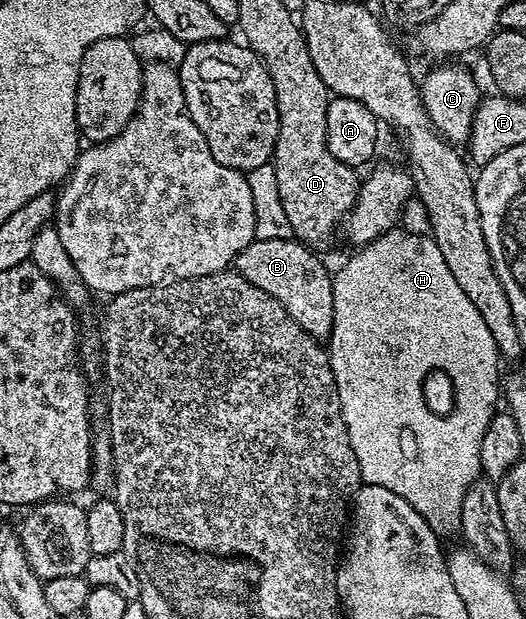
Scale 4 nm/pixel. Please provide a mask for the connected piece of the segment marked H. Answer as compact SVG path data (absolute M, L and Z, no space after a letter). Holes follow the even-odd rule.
M395 226L383 236L377 236L370 244L363 244L358 252L342 269L333 273L334 289L332 298L335 299L334 321L328 339L330 365L336 378L336 390L340 398L340 410L344 418L344 426L348 430L348 442L352 446L352 454L356 454L356 462L360 466L362 480L368 484L384 486L384 490L392 490L392 494L400 494L424 522L440 538L446 538L457 533L460 529L460 502L464 502L464 494L468 486L479 479L480 442L484 439L484 430L488 430L488 422L494 416L496 405L494 399L500 396L500 376L498 380L498 363L500 357L496 342L492 342L492 334L488 334L488 326L484 326L484 318L476 311L476 306L468 302L468 294L460 290L456 278L452 278L452 270L448 270L448 262L444 262L444 254L440 254L440 246L429 235L421 236L418 232L401 232L401 227ZM429 372L443 372L450 379L450 388L454 391L454 409L447 416L433 412L426 405L426 396L422 393L422 383Z

